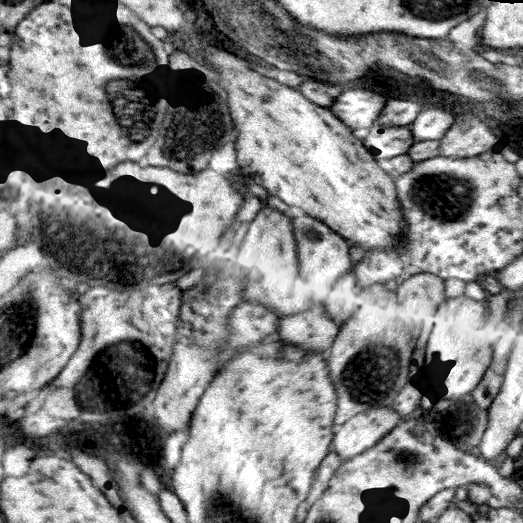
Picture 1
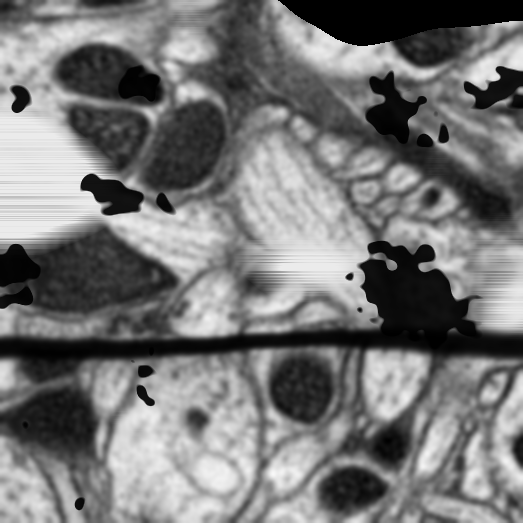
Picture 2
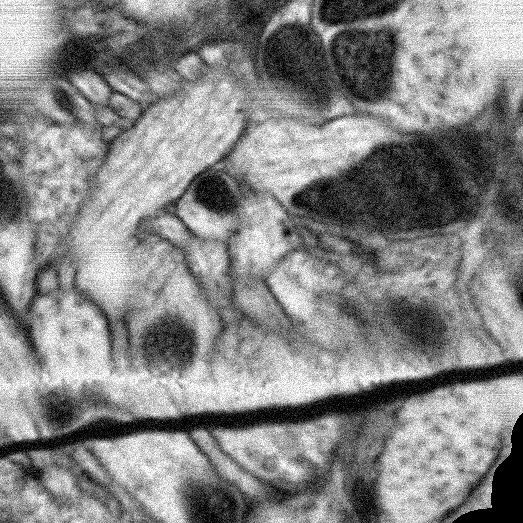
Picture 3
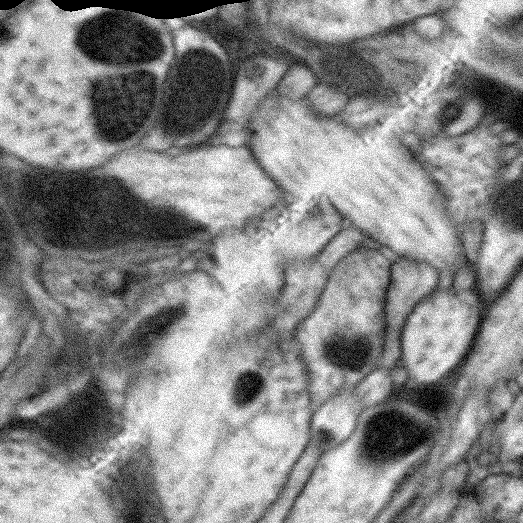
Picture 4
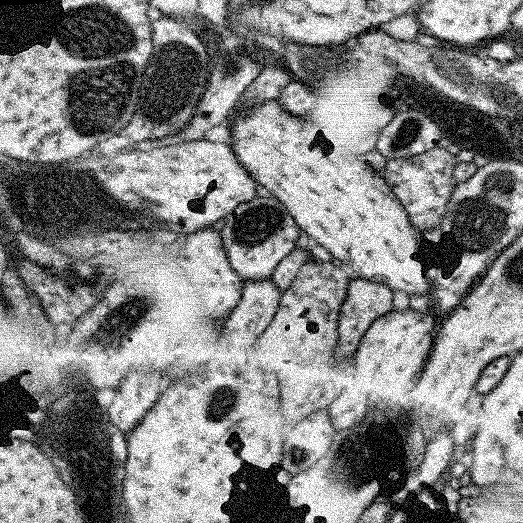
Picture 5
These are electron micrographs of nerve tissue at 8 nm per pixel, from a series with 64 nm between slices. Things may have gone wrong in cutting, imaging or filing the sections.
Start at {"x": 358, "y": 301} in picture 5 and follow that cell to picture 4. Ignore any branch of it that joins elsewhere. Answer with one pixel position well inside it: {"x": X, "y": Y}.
{"x": 412, "y": 281}

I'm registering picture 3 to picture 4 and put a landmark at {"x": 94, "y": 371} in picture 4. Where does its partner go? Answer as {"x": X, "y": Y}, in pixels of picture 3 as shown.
{"x": 410, "y": 353}

